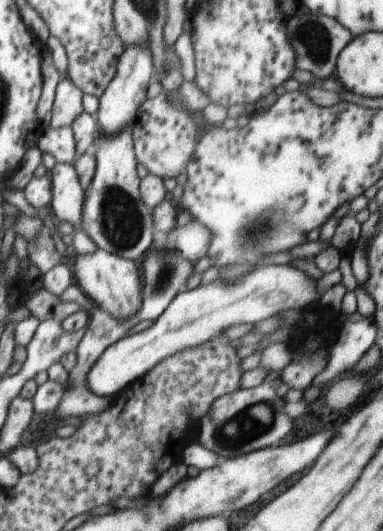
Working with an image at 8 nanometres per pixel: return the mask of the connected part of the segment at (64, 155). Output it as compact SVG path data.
M50 126L48 134L40 140L40 148L44 153L54 156L57 162L74 164L74 160L78 158L78 142L74 127L52 128Z

